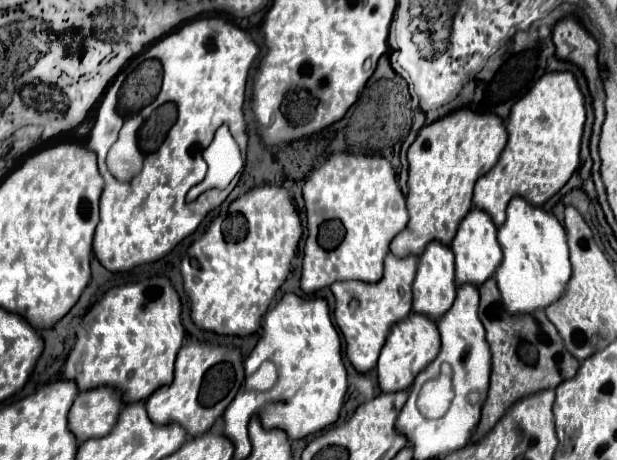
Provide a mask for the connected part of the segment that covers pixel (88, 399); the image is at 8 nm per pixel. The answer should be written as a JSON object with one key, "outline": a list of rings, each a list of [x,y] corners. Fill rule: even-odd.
{"outline":[[[112,388],[80,392],[68,412],[68,428],[76,436],[78,444],[90,438],[102,438],[116,424],[120,410],[120,398]]]}

